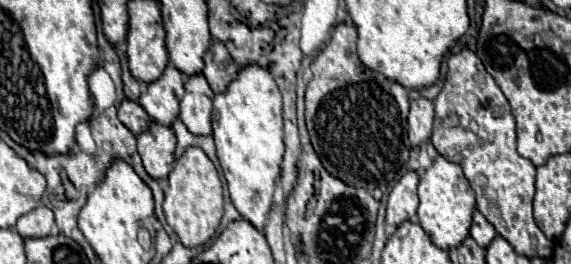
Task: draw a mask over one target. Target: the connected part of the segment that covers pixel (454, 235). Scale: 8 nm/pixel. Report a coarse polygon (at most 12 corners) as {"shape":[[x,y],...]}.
{"shape":[[437,156],[419,180],[419,224],[439,248],[471,228],[475,192]]}

